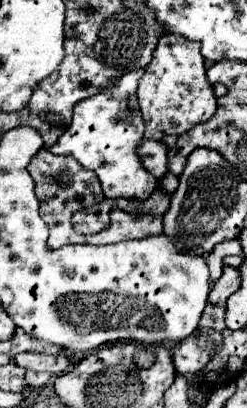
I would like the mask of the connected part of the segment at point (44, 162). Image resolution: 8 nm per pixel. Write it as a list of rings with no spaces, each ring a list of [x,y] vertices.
[[[42,147],[32,157],[28,171],[36,183],[36,197],[40,201],[40,217],[44,219],[44,223],[50,229],[48,247],[58,249],[58,247],[68,245],[68,243],[86,243],[84,235],[78,235],[76,231],[72,231],[70,217],[72,217],[72,213],[76,213],[84,207],[90,207],[104,197],[98,177],[92,175],[92,171],[84,169],[74,157],[52,155],[46,147]]]

